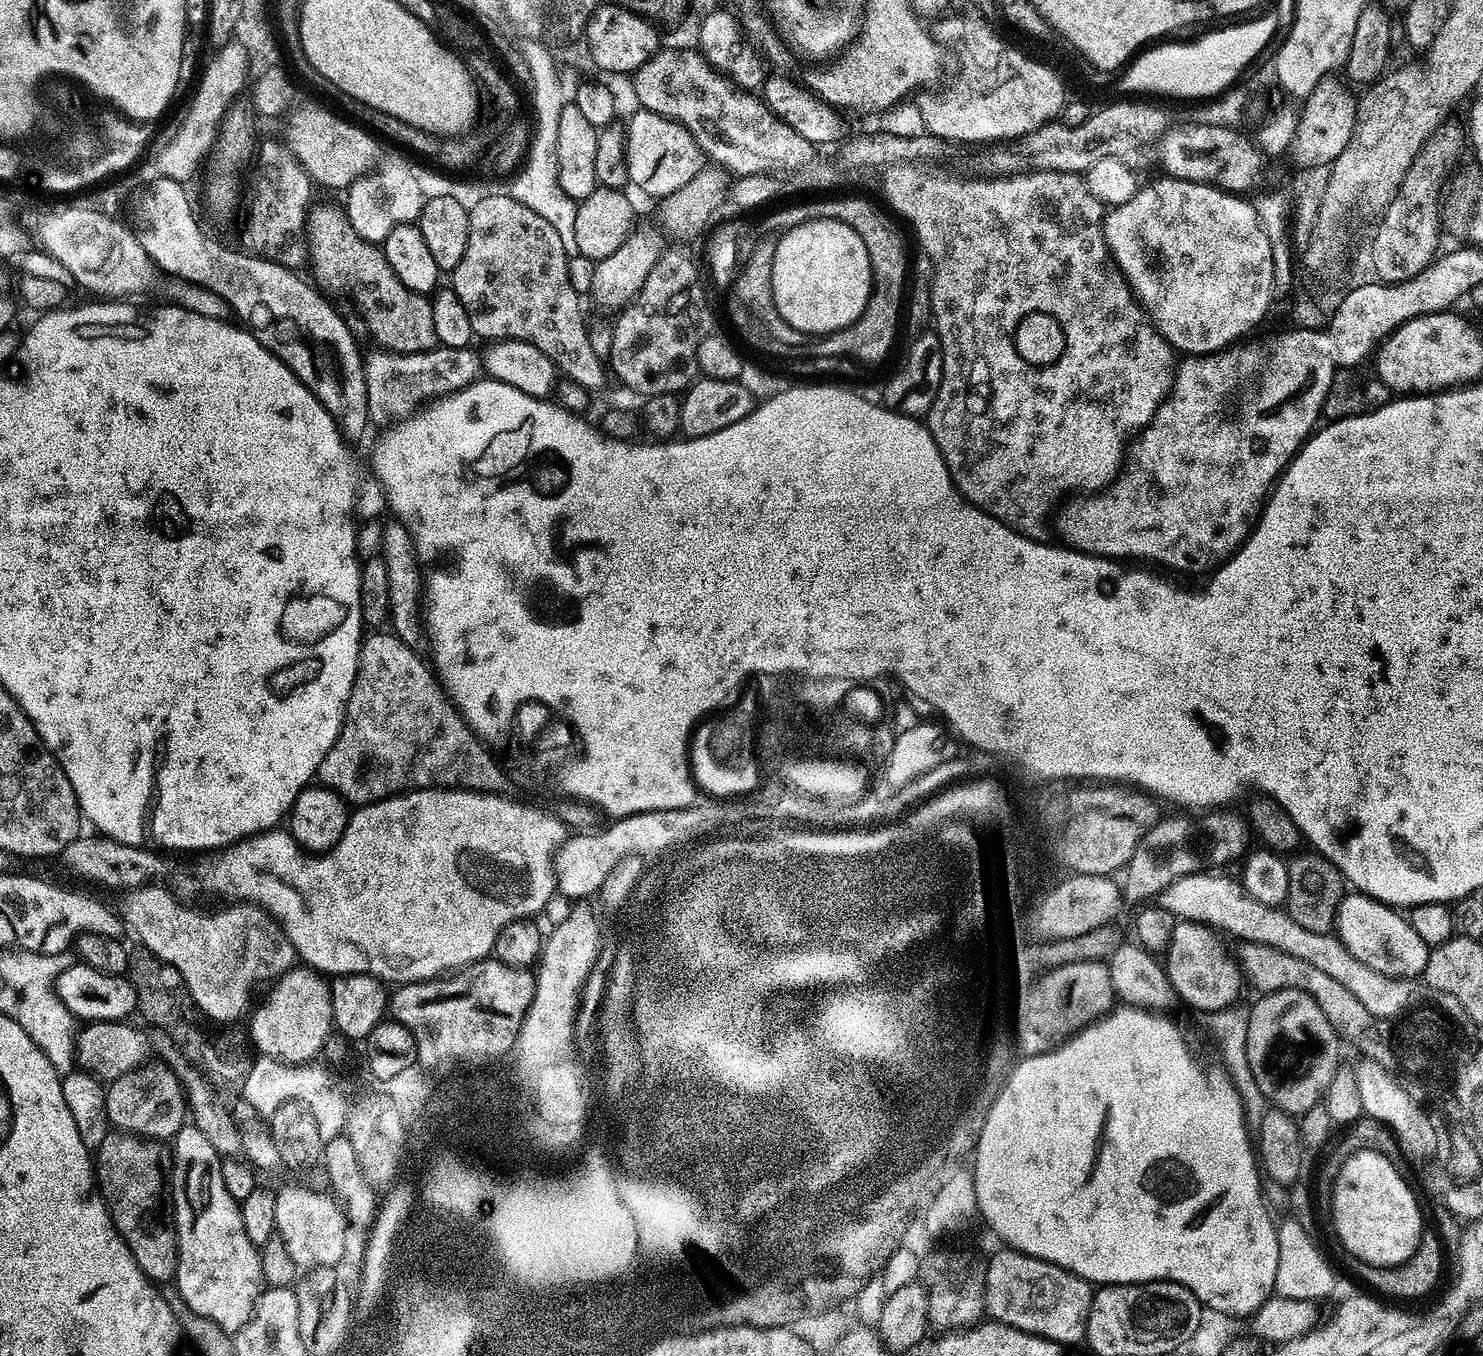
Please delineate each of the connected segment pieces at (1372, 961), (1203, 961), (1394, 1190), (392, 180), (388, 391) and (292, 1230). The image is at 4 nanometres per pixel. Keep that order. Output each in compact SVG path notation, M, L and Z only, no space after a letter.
M1348 892L1336 910L1334 930L1339 940L1358 962L1370 970L1392 979L1413 979L1419 975L1420 943L1407 917L1397 909L1364 893Z
M1180 920L1174 926L1174 934L1162 960L1173 993L1179 999L1181 996L1190 1007L1197 1008L1200 1014L1232 1006L1237 1001L1236 995L1240 992L1240 984L1242 985L1242 975L1237 963L1229 953L1228 956L1224 953L1211 935L1215 936L1203 924Z
M1377 1152L1347 1158L1330 1193L1332 1224L1349 1257L1374 1267L1395 1268L1407 1263L1420 1244L1420 1208L1416 1196L1400 1177L1401 1169Z
M381 163L375 172L356 180L346 190L348 204L346 211L350 226L360 237L371 244L380 244L394 230L403 224L419 221L420 211L426 199L426 191L420 185L416 172L408 164Z
M439 346L430 349L428 352L389 352L388 349L383 347L377 347L377 352L372 352L363 357L364 361L364 374L366 382L366 398L368 399L368 418L373 425L386 424L384 426L393 426L399 424L401 421L408 419L417 410L423 409L429 402L436 402L445 396L451 396L454 392L461 392L467 384L476 383L478 377L482 372L482 356L478 351L472 352L471 347L466 348L441 348Z
M286 1188L276 1192L274 1206L275 1235L284 1243L297 1269L335 1269L344 1256L346 1221L337 1201L331 1195L311 1192L308 1188Z

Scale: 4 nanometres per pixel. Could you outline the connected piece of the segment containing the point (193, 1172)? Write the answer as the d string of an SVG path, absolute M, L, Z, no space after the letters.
M191 1122L185 1123L183 1128L171 1141L170 1168L178 1175L184 1176L176 1185L170 1188L170 1208L174 1213L174 1227L176 1230L176 1275L174 1286L180 1296L194 1310L202 1314L202 1318L210 1318L219 1331L235 1334L252 1314L256 1297L262 1291L262 1277L260 1274L260 1253L257 1245L246 1238L240 1204L226 1190L226 1182L222 1182L220 1169L222 1157L215 1152L209 1139Z

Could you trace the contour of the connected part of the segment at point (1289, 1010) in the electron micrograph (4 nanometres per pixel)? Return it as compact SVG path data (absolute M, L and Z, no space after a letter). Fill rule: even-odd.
M1280 989L1277 992L1265 992L1256 1005L1249 1007L1249 1025L1246 1035L1246 1058L1254 1081L1264 1095L1265 1101L1275 1111L1286 1112L1293 1118L1303 1116L1311 1107L1321 1103L1324 1092L1330 1086L1330 1078L1342 1067L1340 1060L1341 1037L1336 1028L1322 1014L1321 1007L1310 995L1298 989Z

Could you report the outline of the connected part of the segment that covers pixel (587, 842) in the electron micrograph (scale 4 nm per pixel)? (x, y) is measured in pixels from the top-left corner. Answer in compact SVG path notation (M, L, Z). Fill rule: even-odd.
M636 812L633 816L622 816L611 821L609 828L604 828L601 832L593 831L591 834L572 834L565 839L563 847L556 853L556 886L559 895L569 896L572 900L580 900L583 896L595 897L600 887L607 881L607 875L610 874L618 862L626 858L626 854L632 852L653 852L658 848L664 848L664 845L671 842L662 842L656 836L648 836L648 817L649 812Z

